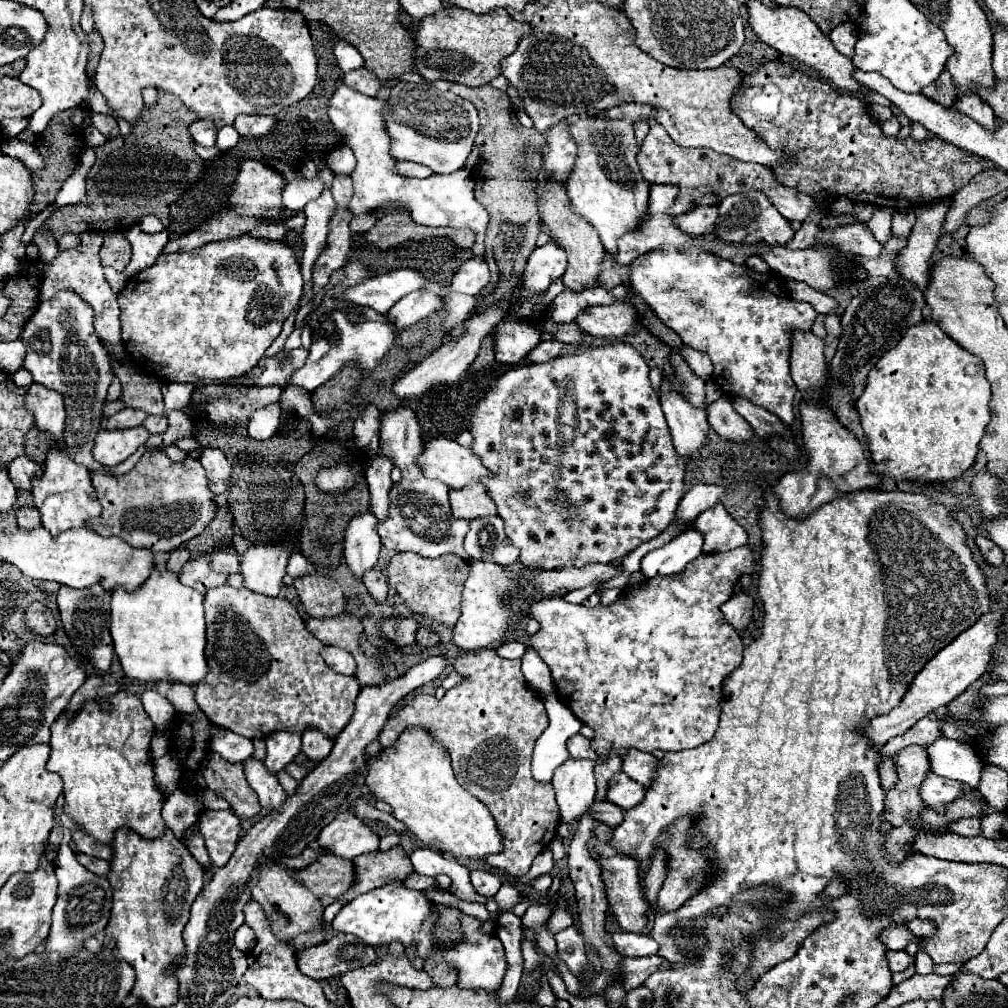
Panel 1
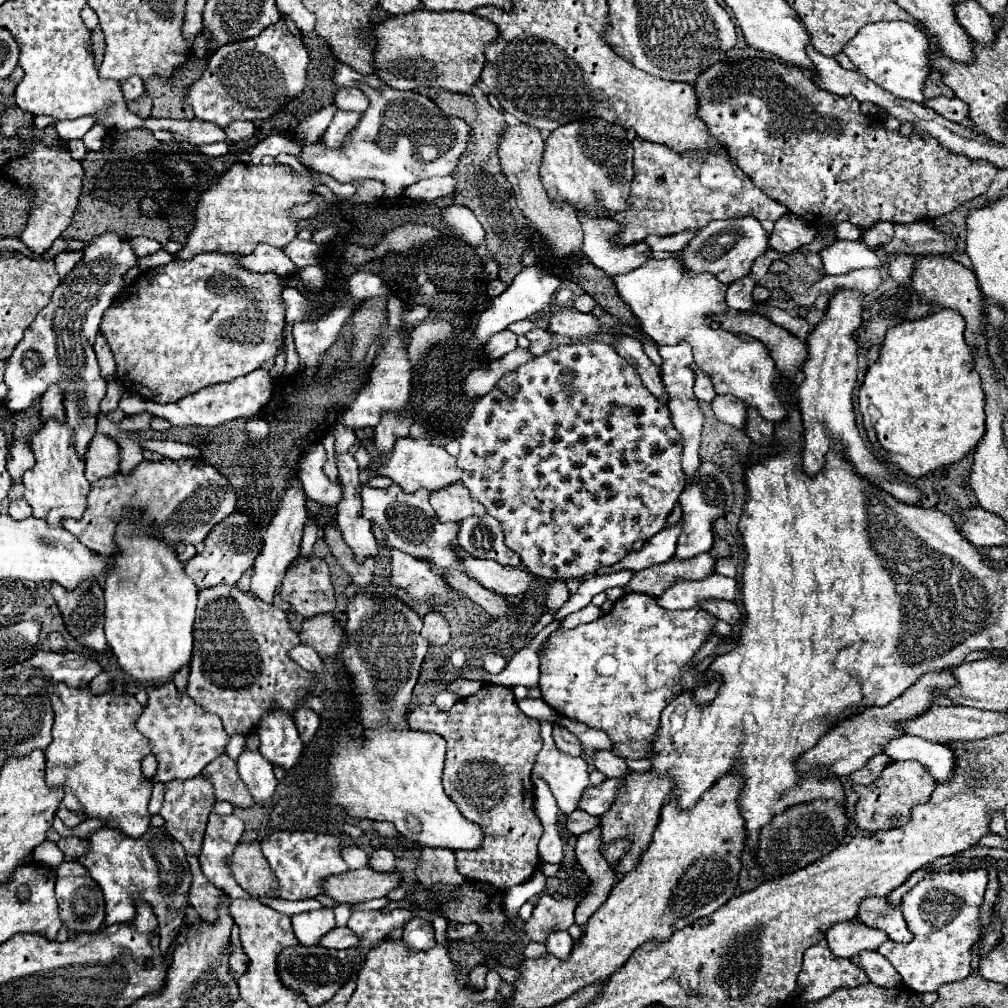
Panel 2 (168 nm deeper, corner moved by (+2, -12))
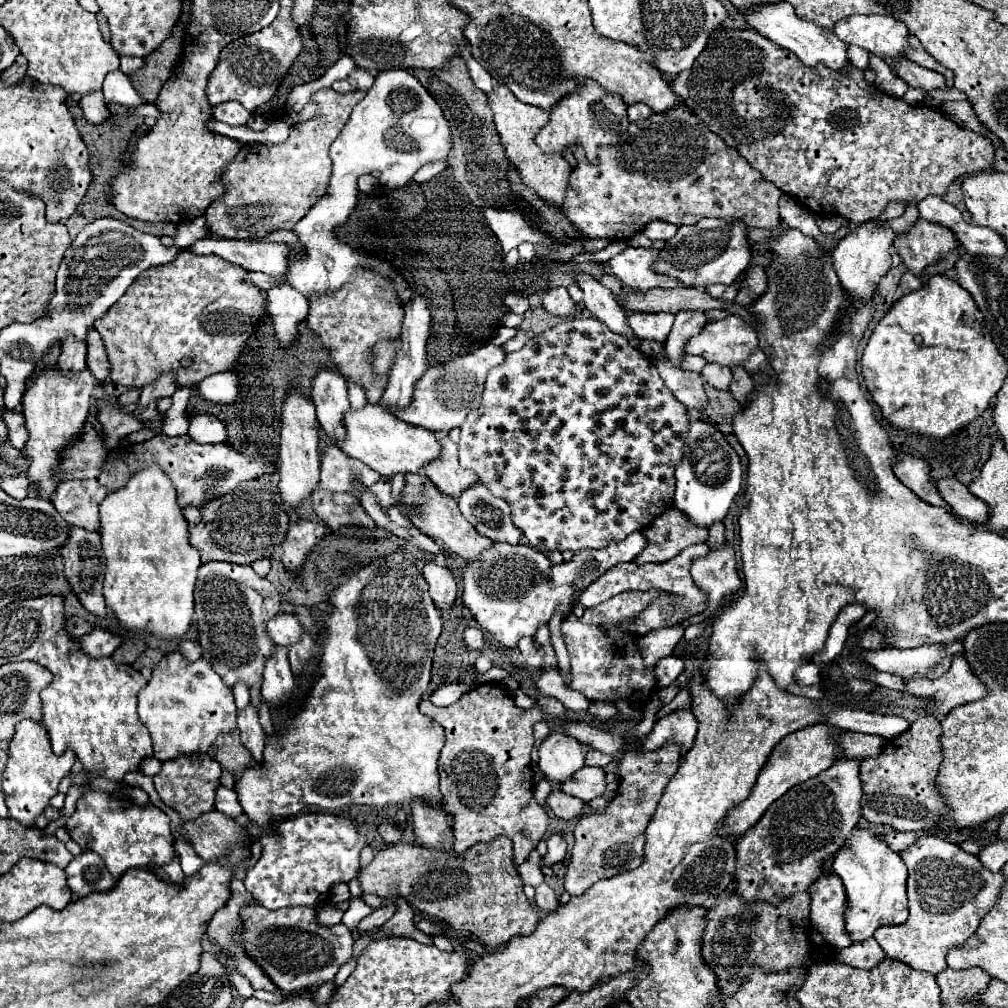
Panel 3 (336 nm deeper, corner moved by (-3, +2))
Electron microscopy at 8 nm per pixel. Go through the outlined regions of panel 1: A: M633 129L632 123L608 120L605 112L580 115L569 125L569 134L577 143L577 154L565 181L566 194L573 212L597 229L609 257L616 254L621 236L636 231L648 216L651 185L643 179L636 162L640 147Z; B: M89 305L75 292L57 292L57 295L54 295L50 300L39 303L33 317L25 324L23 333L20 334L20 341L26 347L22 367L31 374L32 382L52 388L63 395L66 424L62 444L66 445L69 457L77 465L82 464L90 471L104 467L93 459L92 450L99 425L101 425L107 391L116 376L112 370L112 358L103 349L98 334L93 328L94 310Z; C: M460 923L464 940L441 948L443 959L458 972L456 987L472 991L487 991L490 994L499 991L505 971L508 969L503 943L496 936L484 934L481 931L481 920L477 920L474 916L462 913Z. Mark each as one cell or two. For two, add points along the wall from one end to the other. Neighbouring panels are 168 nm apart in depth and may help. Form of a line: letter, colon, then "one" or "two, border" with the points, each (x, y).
A: one
B: one
C: one

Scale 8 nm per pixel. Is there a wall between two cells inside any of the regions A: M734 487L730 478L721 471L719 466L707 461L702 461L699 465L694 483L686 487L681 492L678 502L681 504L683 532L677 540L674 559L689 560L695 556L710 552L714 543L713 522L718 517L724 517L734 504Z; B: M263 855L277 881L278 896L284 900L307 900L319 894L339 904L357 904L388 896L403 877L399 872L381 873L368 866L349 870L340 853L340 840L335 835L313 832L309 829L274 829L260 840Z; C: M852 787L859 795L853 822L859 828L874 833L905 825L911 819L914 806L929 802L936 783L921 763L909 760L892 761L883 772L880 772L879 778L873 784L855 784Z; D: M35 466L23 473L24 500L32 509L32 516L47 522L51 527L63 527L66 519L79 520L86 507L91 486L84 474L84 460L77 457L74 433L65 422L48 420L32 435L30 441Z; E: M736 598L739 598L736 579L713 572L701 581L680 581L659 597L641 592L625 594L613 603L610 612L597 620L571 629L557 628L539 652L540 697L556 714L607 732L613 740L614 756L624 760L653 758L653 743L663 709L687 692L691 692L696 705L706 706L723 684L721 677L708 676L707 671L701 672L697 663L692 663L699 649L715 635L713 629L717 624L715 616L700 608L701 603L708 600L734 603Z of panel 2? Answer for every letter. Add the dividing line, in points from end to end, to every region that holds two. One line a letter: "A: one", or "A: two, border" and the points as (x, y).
A: one
B: two, border (348, 870), (328, 875), (322, 881), (322, 893)
C: one
D: one
E: two, border (657, 597), (658, 603), (665, 608), (687, 609), (695, 606), (699, 607)

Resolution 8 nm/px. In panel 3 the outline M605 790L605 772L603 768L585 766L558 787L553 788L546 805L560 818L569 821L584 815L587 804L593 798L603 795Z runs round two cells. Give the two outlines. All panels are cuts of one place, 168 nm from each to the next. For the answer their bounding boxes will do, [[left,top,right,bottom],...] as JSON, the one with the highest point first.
[[557,766,605,804],[545,787,587,822]]

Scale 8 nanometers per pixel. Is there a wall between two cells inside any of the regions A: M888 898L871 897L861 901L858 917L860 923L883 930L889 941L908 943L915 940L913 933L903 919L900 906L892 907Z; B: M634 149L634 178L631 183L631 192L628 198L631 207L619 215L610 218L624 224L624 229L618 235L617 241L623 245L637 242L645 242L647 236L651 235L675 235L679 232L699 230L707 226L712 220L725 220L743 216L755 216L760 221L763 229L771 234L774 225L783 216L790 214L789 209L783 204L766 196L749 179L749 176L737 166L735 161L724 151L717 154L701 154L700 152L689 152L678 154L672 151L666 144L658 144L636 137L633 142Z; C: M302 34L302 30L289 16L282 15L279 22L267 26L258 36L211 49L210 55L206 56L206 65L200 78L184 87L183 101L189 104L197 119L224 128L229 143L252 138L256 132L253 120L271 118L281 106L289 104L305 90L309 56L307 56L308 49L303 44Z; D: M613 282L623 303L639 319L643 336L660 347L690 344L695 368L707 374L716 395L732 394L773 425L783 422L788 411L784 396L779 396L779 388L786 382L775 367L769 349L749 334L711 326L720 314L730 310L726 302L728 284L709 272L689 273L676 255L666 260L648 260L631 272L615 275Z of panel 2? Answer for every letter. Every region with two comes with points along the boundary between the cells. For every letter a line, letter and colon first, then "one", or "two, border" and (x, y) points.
A: one
B: one
C: two, border (252, 123), (247, 120), (235, 120), (231, 121), (224, 128)
D: one

